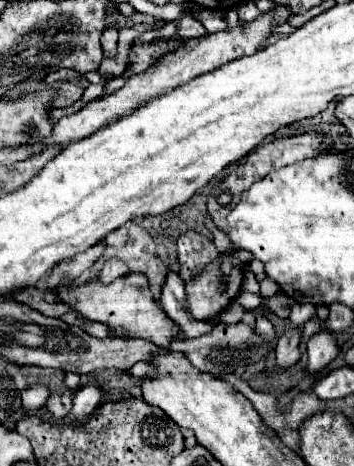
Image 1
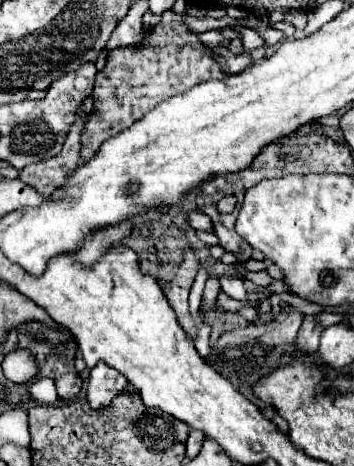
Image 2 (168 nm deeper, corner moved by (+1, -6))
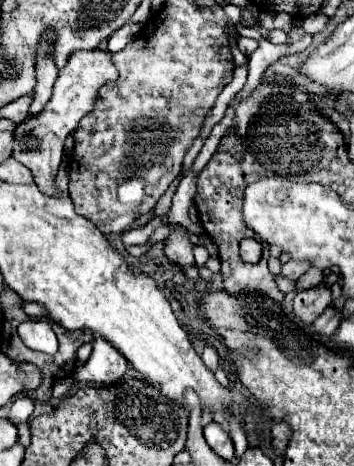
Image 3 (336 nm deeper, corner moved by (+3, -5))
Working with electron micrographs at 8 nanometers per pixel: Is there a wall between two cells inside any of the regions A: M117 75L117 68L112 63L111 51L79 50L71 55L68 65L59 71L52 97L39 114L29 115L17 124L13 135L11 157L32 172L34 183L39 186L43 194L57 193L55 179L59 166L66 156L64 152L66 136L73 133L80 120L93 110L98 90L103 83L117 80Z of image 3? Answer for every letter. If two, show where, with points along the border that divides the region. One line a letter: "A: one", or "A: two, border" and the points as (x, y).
A: one

